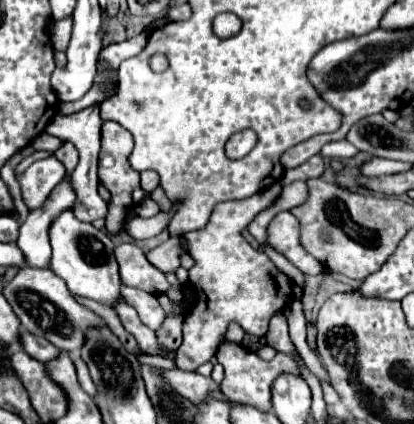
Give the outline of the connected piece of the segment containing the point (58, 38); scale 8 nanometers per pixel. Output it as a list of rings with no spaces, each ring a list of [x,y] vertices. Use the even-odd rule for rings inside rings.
[[[73,17],[61,19],[55,23],[55,33],[51,37],[51,43],[55,47],[55,51],[65,51],[71,39],[71,25],[73,25]]]

